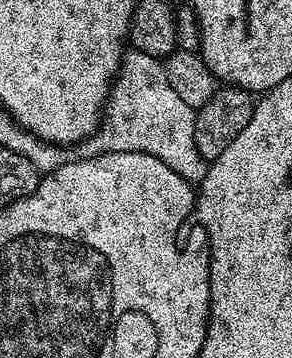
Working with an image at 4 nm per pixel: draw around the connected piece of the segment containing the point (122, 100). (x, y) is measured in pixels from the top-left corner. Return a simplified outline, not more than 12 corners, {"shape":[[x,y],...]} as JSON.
{"shape":[[128,50],[86,154],[149,153],[197,185],[196,108]]}

